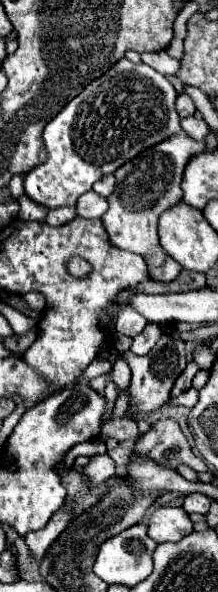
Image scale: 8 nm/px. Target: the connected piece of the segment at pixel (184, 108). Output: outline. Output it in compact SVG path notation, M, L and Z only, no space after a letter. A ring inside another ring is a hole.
M183 92L183 94L179 94L179 98L177 98L177 112L179 112L179 116L181 118L187 118L187 116L193 116L195 114L195 104L193 104L193 100Z

